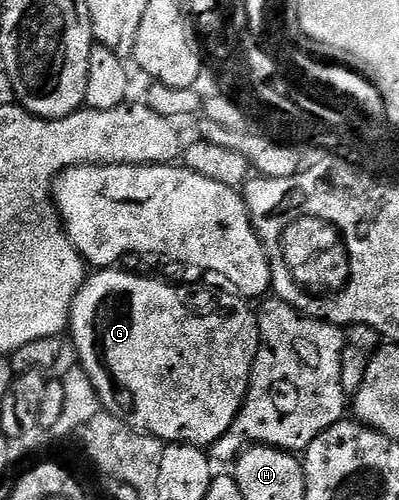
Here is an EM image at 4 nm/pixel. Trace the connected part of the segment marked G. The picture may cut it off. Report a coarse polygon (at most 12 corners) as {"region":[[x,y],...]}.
{"region":[[88,274],[69,336],[102,410],[210,448],[259,352],[242,295]]}

